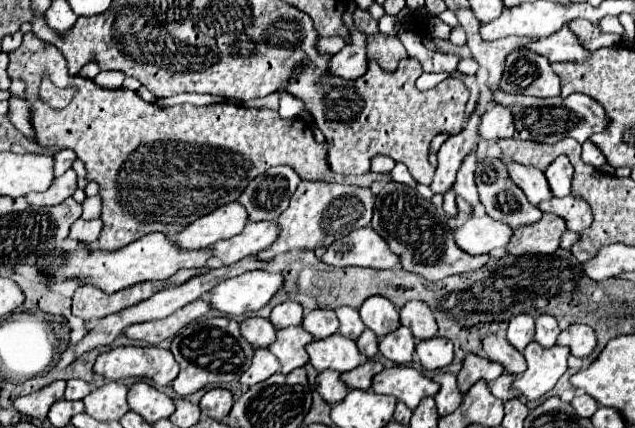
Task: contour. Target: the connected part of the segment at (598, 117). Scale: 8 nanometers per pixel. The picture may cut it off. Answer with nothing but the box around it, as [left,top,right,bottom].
[493,90,609,144]

